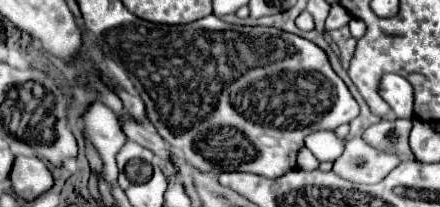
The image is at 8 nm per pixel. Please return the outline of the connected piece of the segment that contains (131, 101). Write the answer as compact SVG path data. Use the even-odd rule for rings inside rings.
M118 90L120 100L124 102L124 110L128 116L134 116L136 120L146 120L146 112L144 112L144 104L138 96L130 96L126 90Z

